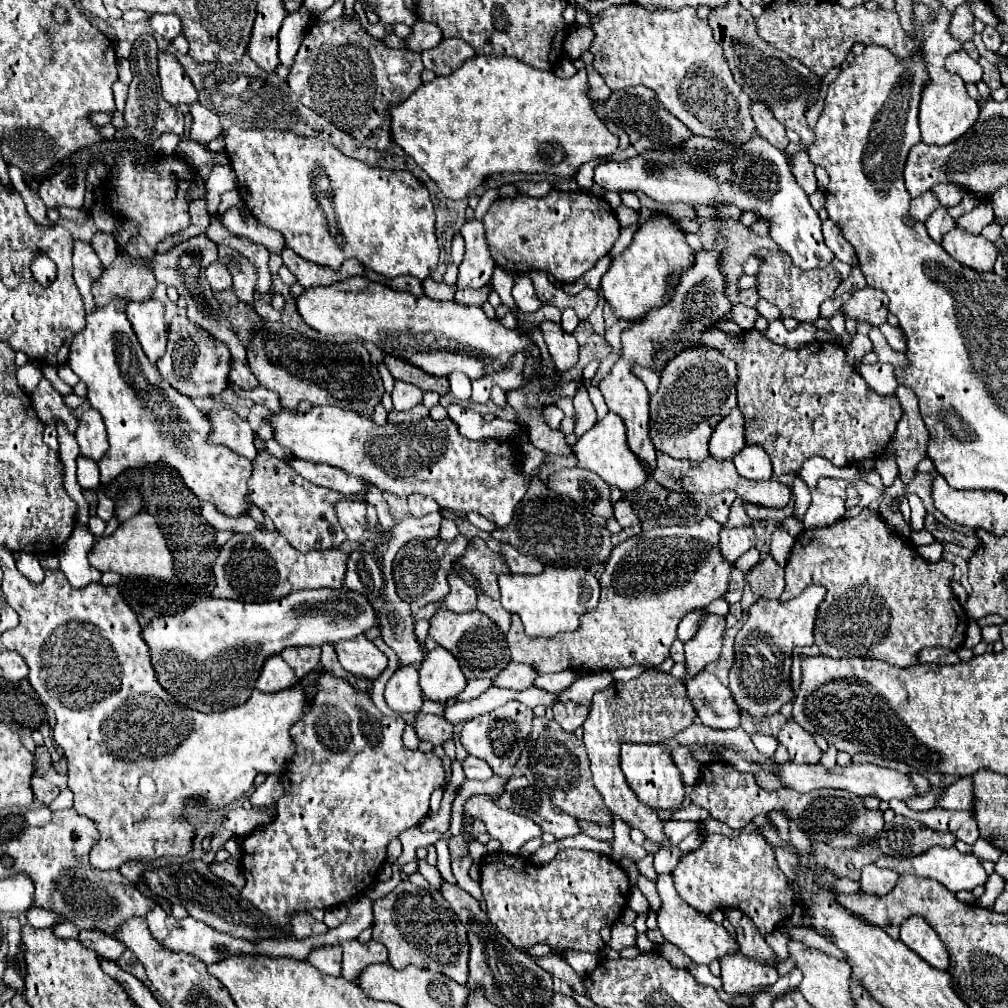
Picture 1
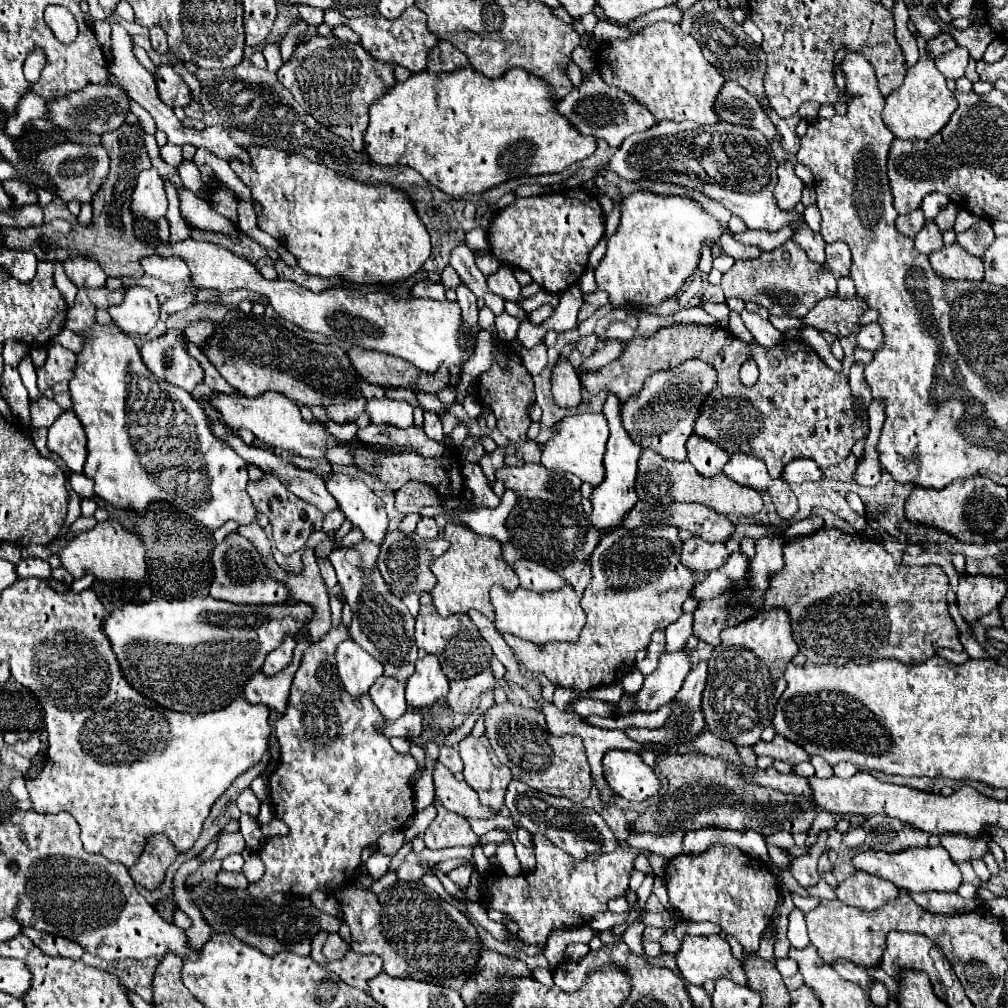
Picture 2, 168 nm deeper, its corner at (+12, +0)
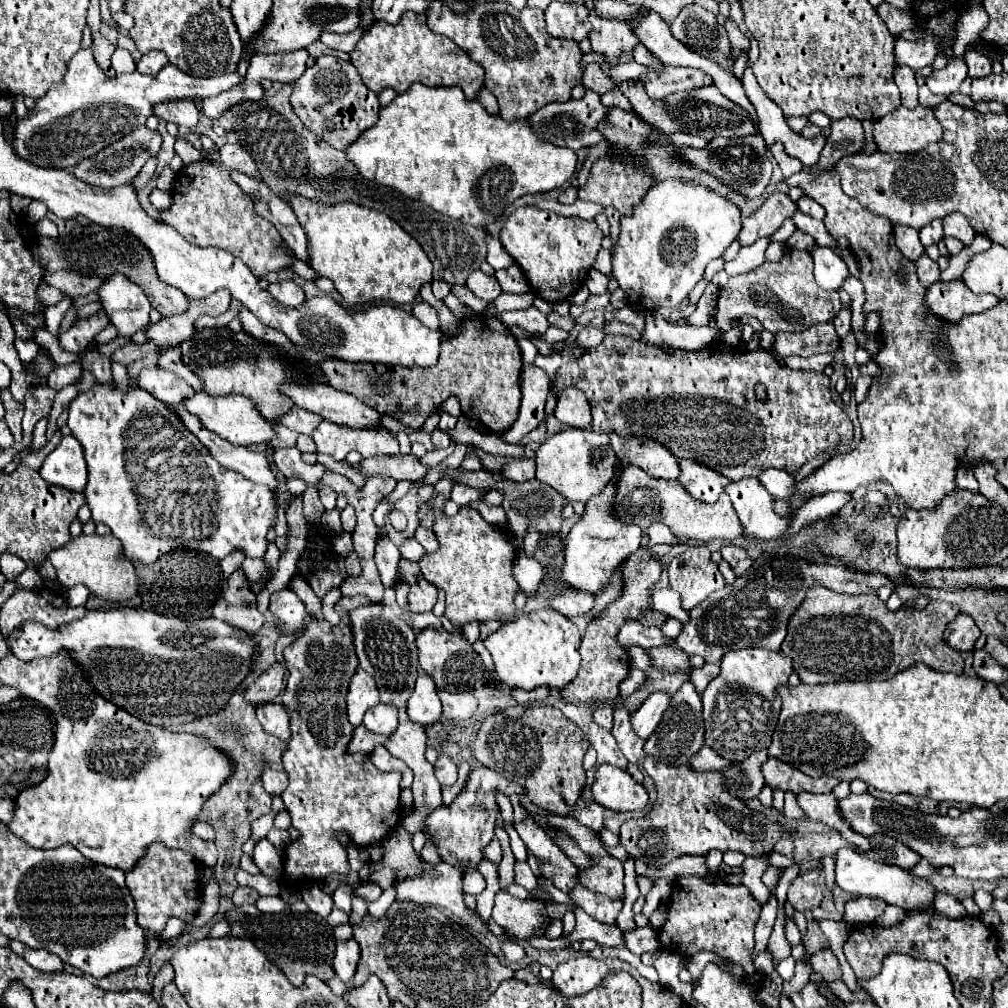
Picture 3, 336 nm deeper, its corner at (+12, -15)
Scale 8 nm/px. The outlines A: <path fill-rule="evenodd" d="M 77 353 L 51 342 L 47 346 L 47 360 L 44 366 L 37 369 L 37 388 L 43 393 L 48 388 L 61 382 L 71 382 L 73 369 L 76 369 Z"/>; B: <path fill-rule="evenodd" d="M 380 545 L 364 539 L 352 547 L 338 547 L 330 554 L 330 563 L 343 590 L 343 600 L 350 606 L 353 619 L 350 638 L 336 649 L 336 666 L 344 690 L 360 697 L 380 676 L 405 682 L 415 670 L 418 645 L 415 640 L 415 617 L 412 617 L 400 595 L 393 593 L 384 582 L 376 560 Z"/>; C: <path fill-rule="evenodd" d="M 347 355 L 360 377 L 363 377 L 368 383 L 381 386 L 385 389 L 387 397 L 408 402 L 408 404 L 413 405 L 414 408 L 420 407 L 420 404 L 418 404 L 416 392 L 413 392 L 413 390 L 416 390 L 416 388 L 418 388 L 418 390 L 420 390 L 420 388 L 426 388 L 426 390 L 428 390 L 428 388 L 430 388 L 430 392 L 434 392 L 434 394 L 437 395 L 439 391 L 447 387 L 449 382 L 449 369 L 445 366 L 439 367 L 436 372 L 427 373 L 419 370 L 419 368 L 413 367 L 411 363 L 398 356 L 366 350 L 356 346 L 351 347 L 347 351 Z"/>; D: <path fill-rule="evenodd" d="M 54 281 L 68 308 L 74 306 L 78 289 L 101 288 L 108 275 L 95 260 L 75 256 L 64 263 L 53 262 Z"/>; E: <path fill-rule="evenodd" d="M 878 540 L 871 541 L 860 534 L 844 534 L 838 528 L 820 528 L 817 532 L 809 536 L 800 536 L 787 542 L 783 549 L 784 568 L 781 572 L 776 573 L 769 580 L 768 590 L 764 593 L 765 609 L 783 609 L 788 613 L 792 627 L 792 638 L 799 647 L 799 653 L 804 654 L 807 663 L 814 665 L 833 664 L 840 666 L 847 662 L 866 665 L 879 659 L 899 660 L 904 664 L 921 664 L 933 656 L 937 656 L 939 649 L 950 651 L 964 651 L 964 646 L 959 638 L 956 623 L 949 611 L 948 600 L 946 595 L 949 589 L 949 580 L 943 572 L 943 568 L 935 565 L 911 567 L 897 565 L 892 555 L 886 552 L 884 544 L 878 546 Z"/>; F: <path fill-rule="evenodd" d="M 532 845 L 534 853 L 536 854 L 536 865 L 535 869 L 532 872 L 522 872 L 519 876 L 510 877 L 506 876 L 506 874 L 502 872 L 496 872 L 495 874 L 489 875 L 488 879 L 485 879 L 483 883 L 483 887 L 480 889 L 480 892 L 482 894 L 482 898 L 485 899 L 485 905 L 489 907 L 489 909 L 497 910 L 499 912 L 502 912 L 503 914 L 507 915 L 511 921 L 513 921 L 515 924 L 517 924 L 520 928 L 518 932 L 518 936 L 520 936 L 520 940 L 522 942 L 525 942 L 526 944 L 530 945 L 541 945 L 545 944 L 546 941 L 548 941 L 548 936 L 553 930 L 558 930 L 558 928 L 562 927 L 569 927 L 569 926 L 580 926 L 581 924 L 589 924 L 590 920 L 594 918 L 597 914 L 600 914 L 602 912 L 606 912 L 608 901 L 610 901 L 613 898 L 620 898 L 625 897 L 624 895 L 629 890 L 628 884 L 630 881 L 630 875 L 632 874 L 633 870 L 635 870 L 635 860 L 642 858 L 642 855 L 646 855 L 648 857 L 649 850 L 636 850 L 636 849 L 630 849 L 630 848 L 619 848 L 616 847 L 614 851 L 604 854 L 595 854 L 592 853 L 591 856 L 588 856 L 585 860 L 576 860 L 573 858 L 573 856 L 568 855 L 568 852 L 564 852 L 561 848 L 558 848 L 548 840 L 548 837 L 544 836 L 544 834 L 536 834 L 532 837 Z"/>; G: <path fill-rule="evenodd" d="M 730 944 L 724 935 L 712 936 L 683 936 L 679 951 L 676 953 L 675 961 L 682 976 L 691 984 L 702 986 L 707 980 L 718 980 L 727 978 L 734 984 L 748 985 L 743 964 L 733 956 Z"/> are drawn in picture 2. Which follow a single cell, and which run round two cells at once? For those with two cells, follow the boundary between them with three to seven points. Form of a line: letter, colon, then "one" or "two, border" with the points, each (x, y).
A: one
B: two, border (350, 639), (353, 639), (381, 663), (383, 674)
C: two, border (385, 389), (387, 387), (406, 387), (412, 390)
D: two, border (63, 263), (62, 268), (65, 275), (78, 288)
E: one
F: one
G: one

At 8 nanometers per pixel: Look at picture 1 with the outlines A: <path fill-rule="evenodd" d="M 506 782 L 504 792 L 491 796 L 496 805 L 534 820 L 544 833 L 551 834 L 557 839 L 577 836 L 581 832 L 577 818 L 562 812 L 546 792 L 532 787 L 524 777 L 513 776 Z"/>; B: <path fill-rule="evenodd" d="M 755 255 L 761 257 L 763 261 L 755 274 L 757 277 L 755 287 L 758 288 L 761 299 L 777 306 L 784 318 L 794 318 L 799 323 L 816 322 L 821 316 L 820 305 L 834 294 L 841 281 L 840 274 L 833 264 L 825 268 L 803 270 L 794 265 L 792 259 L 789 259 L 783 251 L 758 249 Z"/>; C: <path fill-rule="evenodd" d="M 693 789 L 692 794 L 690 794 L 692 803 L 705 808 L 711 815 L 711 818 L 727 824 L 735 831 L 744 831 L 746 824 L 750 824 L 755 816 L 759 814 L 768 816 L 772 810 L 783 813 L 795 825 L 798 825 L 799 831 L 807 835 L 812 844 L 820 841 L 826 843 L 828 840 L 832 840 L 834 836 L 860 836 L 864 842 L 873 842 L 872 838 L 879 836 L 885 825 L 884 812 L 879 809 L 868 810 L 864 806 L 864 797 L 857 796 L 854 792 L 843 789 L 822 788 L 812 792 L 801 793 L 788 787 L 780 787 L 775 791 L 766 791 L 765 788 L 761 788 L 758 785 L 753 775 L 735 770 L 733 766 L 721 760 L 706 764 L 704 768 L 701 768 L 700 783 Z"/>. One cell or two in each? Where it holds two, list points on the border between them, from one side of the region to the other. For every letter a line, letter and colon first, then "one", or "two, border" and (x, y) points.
A: one
B: one
C: one

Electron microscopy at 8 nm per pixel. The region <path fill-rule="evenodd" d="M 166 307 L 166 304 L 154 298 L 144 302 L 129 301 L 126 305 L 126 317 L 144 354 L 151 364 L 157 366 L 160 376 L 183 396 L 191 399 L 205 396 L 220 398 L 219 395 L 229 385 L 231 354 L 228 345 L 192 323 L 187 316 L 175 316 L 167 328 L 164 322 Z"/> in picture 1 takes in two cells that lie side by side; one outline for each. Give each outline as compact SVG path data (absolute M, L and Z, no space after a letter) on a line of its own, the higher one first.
M149 298L144 302L129 301L125 308L126 317L131 322L138 342L153 365L156 365L166 351L166 307L163 302Z
M183 315L175 316L170 322L165 354L156 362L160 376L168 381L174 390L191 399L205 396L220 398L219 395L229 385L230 364L228 345Z

